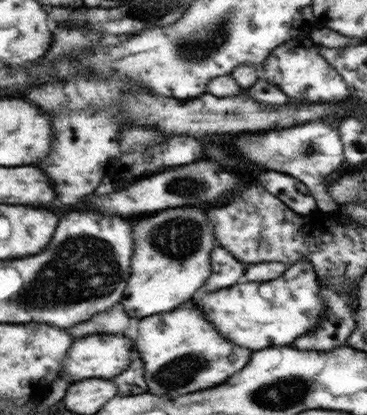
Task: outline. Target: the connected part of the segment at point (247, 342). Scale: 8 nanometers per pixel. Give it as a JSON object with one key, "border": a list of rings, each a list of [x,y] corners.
{"border":[[[300,259],[287,265],[283,273],[265,282],[245,282],[221,288],[201,297],[191,298],[189,303],[197,306],[203,316],[215,326],[223,339],[251,351],[275,345],[289,345],[297,337],[307,334],[321,319],[321,295],[319,277],[311,263]]]}

